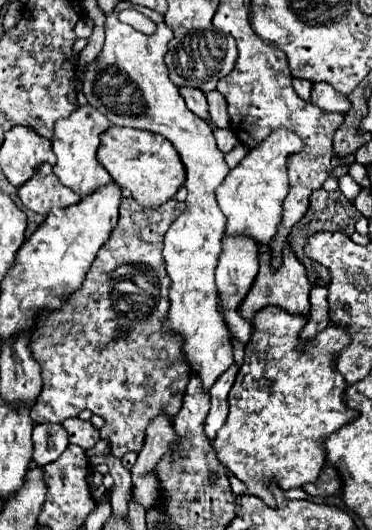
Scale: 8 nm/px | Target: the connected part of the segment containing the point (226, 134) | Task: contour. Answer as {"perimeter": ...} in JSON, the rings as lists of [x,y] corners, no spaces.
{"perimeter":[[[208,117],[206,119],[206,123],[210,125],[213,130],[213,135],[216,139],[216,143],[218,148],[224,153],[228,153],[232,150],[232,148],[236,145],[237,137],[230,131],[230,129],[220,129],[214,126],[214,121],[212,121],[212,117]]]}

